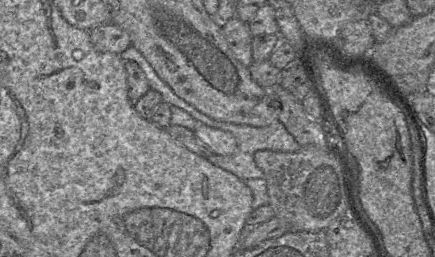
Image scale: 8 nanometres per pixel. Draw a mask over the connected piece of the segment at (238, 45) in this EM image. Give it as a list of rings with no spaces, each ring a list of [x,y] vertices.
[[[233,17],[223,22],[221,26],[234,57],[244,66],[249,67],[253,63],[252,40],[254,38],[249,24]]]

